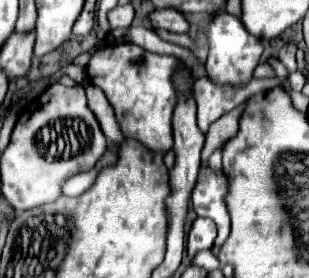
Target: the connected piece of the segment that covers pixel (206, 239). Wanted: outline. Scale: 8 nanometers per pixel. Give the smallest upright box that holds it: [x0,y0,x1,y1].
[187,218,217,258]

